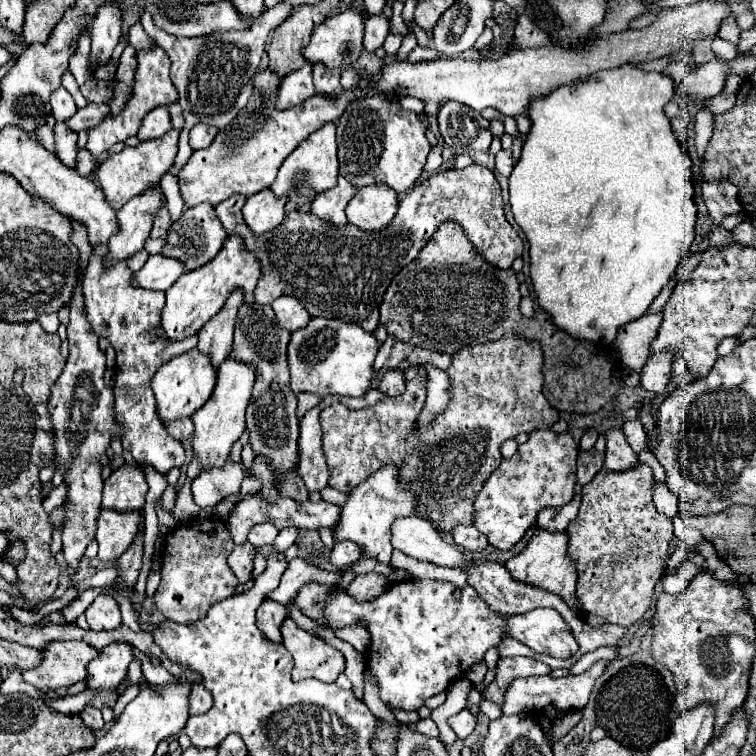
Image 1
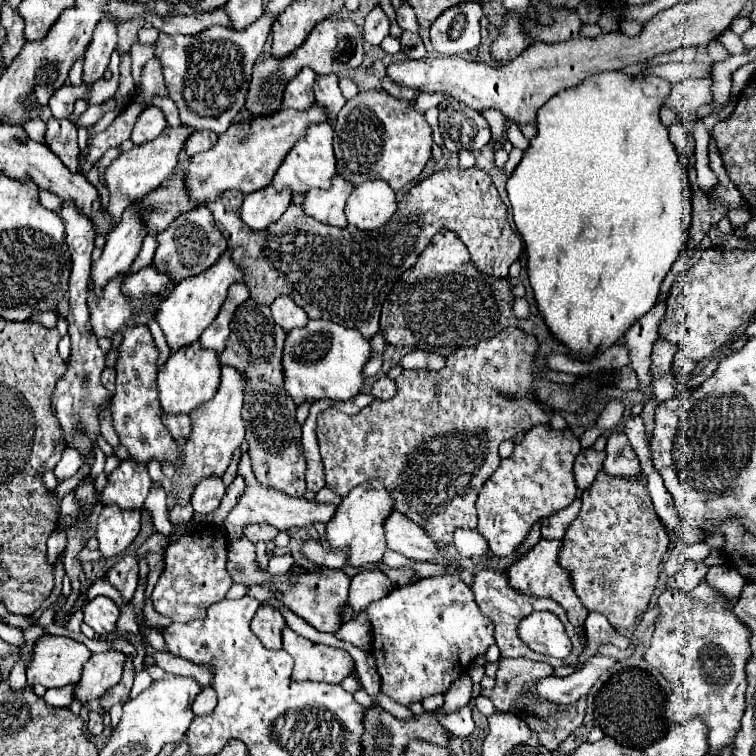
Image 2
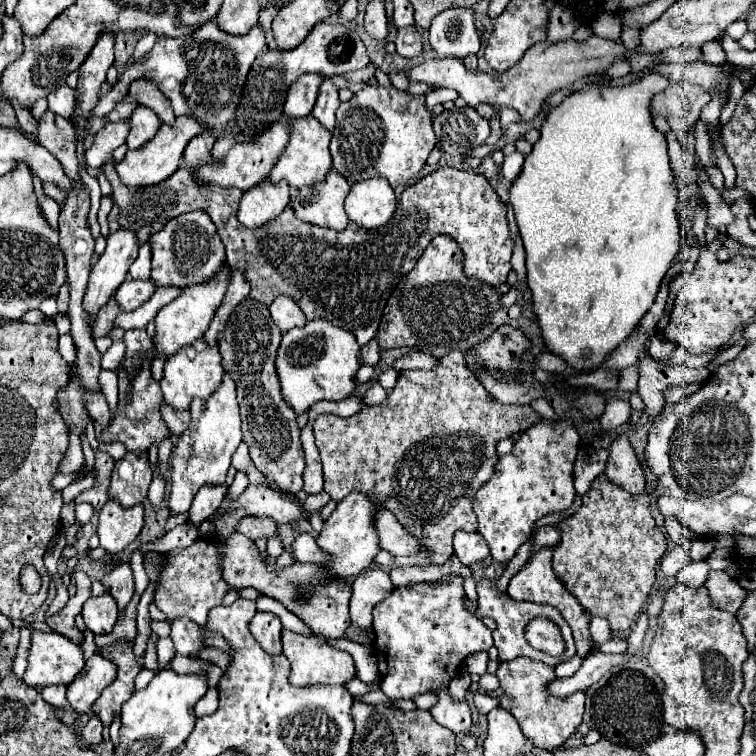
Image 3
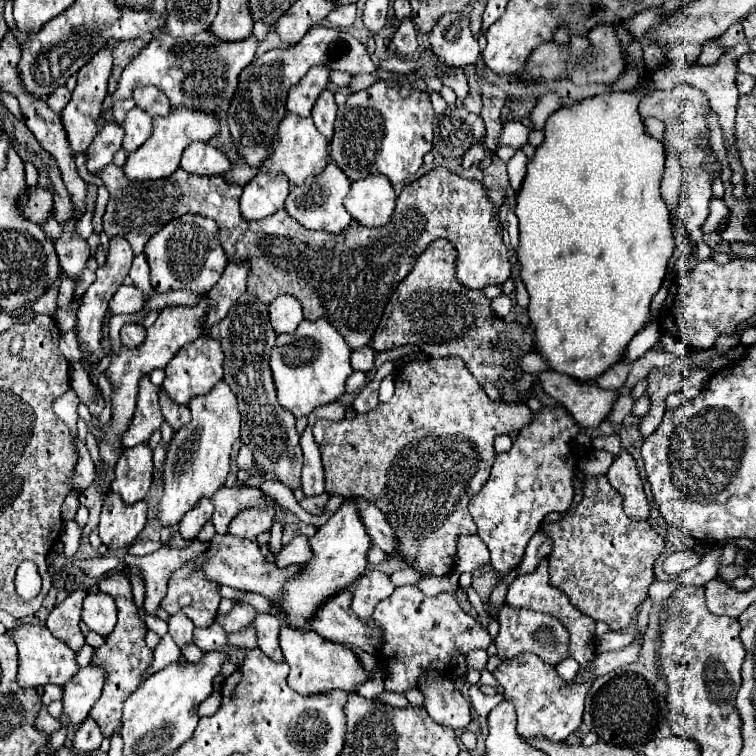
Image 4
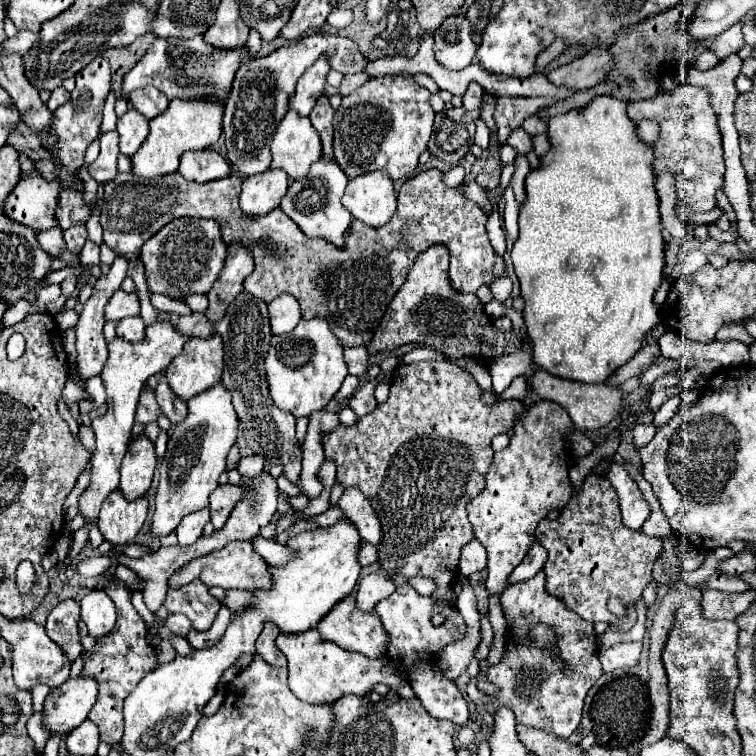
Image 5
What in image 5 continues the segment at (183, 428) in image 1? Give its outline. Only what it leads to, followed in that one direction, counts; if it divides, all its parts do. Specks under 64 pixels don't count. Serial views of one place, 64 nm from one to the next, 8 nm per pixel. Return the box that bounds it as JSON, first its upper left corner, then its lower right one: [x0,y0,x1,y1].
[156,376,188,426]

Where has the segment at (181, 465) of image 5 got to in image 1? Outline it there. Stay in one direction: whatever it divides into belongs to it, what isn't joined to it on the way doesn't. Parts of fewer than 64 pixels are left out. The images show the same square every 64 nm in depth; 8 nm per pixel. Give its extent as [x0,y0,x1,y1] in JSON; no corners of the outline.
[192,358,256,468]

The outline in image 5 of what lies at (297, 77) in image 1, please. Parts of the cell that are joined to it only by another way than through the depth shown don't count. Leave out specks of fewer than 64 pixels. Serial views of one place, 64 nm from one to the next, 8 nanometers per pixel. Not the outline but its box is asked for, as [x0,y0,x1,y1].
[290,58,330,116]

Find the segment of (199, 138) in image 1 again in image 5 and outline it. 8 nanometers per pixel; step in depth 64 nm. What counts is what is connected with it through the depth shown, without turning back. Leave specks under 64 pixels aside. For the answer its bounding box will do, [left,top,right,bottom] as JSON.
[178,148,230,182]

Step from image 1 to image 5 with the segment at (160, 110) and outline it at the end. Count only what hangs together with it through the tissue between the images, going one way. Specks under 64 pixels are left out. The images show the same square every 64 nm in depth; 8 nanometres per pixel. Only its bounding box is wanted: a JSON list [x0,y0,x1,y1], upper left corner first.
[116,108,148,156]

